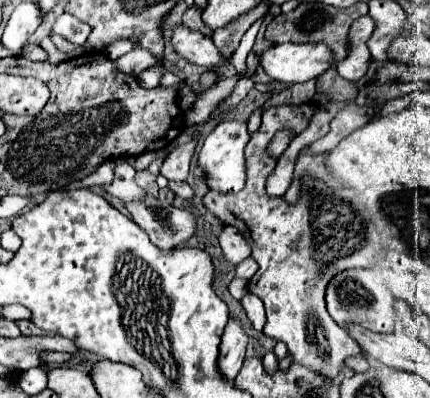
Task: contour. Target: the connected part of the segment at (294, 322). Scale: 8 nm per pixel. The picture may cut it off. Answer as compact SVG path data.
M315 100L303 102L303 104L281 104L281 106L271 106L263 112L263 124L257 132L251 134L251 140L245 148L245 158L247 158L247 186L237 192L237 194L221 194L219 190L209 190L203 198L203 204L207 210L217 210L215 214L221 220L241 220L247 224L247 236L253 246L253 258L259 262L259 270L255 278L251 280L251 292L257 294L265 302L267 310L267 324L265 324L265 334L273 336L275 340L281 340L287 344L289 354L293 356L293 362L311 366L319 374L325 374L327 378L335 378L341 370L341 364L345 362L347 356L355 356L361 352L359 344L347 334L345 328L337 326L333 318L329 316L325 308L325 288L331 282L333 276L337 276L343 270L349 268L371 268L377 260L377 256L383 252L385 244L375 228L375 224L369 218L369 212L363 202L359 202L357 194L349 188L335 190L329 188L323 180L317 178L303 178L301 180L301 194L295 204L285 202L283 196L269 196L265 192L265 180L275 168L275 160L267 154L267 146L273 140L273 136L281 130L291 130L295 136L301 134L313 114L319 110L319 104Z

